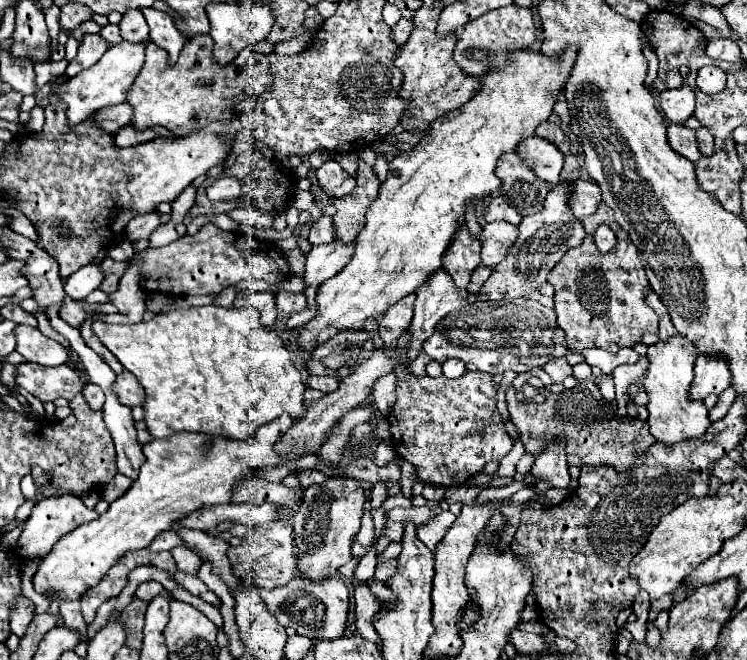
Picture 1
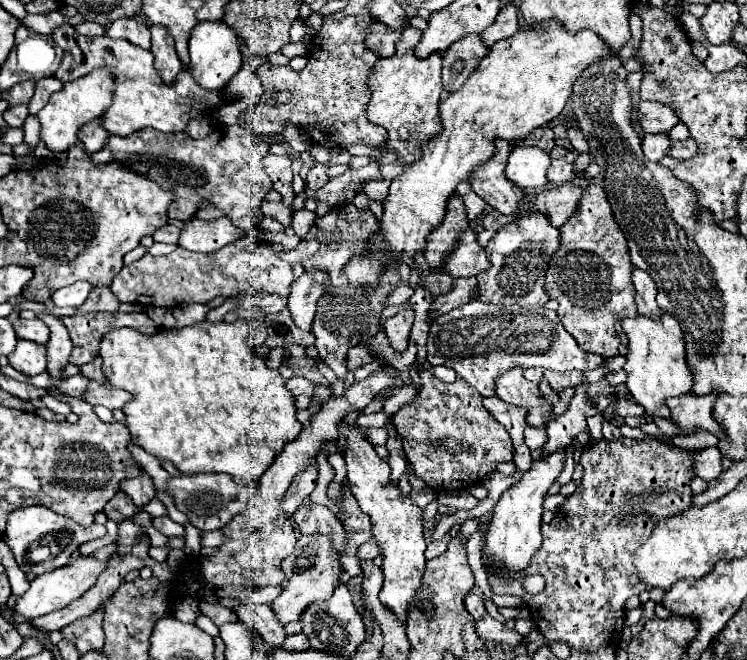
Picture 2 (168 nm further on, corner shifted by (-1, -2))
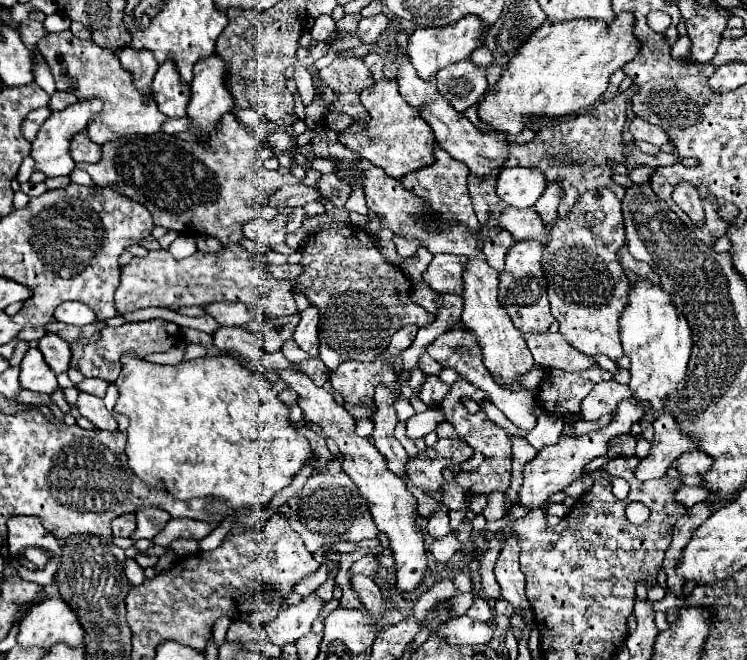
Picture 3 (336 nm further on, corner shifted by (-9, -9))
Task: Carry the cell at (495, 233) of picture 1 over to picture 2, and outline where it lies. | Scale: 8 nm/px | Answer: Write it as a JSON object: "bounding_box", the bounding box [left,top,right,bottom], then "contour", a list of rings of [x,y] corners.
{"bounding_box":[440,229,490,279],"contour":[[[468,229],[458,239],[456,249],[452,249],[452,255],[444,259],[440,269],[448,271],[448,275],[458,279],[458,277],[474,277],[486,271],[488,267],[490,267],[490,261],[488,261],[486,251],[476,241],[476,231]]]}

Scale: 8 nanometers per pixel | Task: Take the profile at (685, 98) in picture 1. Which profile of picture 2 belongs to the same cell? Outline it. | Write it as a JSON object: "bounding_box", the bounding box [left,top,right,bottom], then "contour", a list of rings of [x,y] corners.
{"bounding_box":[636,101,680,133],"contour":[[[640,101],[636,121],[642,127],[642,133],[668,133],[680,119],[674,109],[666,105],[656,101]]]}

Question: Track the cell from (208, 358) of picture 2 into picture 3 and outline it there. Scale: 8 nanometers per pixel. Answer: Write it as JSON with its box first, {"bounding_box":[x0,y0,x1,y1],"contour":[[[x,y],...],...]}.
{"bounding_box":[114,352,310,508],"contour":[[[126,352],[122,356],[122,370],[120,370],[120,376],[116,378],[114,386],[118,388],[118,394],[120,394],[114,410],[120,412],[120,414],[126,414],[130,418],[130,426],[126,430],[126,434],[128,434],[126,456],[128,456],[130,468],[144,482],[150,482],[150,486],[162,484],[168,492],[172,492],[180,500],[190,500],[190,498],[196,498],[196,496],[220,496],[220,498],[226,498],[232,508],[240,508],[240,506],[264,508],[276,492],[280,492],[284,486],[288,486],[292,482],[292,476],[302,468],[304,460],[310,456],[308,438],[302,436],[302,434],[298,434],[298,428],[290,422],[290,410],[288,410],[288,406],[284,406],[284,402],[280,402],[278,392],[272,388],[272,384],[268,380],[260,378],[258,374],[254,374],[246,366],[242,366],[238,362],[238,354],[234,354],[234,352],[186,360],[186,362],[180,362],[178,366],[152,364],[152,362],[144,360],[144,358],[140,358],[138,354]]]}

